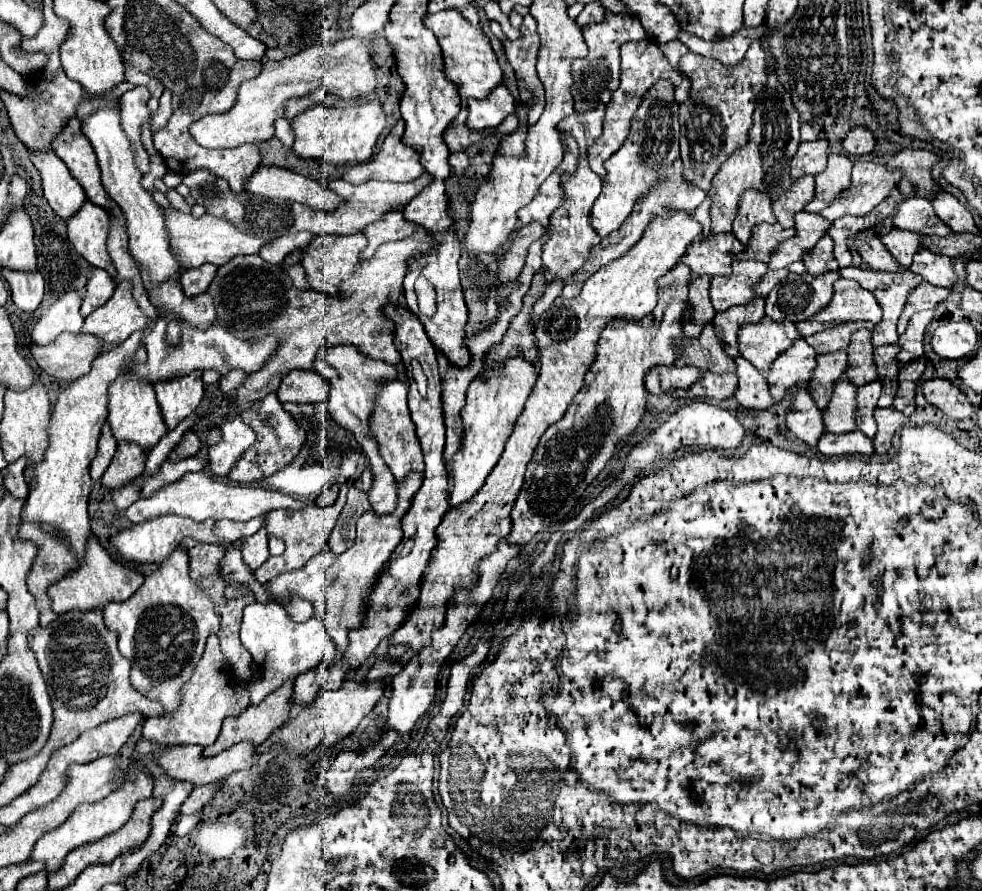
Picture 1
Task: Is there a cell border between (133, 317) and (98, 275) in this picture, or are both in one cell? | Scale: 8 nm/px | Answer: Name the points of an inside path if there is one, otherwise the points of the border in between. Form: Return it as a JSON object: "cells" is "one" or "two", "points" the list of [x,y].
{"cells":"two","points":[[84,318],[88,318],[97,308],[104,306],[109,301],[109,298],[114,294],[116,283]]}

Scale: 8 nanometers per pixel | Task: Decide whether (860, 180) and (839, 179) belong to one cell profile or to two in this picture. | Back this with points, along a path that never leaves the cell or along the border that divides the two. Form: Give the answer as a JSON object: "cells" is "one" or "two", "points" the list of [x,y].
{"cells":"two","points":[[820,213],[825,208],[828,208],[840,196],[842,191],[850,188],[850,173],[852,173],[854,166],[853,160]]}

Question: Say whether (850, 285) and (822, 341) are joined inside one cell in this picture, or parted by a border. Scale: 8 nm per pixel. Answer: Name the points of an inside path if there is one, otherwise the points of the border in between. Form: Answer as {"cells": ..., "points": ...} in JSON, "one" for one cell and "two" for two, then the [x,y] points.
{"cells":"two","points":[[804,337],[813,335],[817,332],[824,332],[824,329],[834,328],[834,325],[846,324],[849,322],[869,321],[870,323],[876,325]]}

